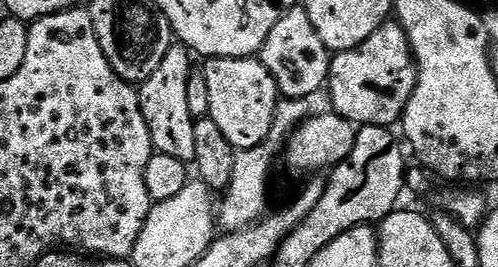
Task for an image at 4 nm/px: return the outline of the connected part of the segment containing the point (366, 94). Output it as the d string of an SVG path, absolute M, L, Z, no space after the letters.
M389 20L353 50L339 51L328 70L326 94L332 97L331 109L341 118L363 126L395 127L403 119L408 97L416 86L416 64L412 45L399 22Z

